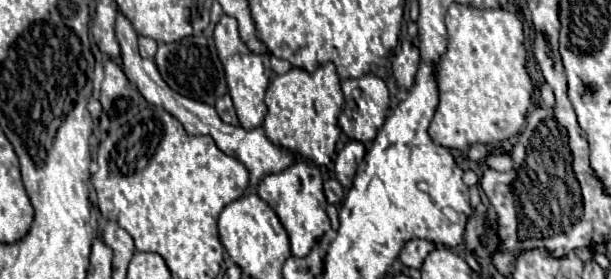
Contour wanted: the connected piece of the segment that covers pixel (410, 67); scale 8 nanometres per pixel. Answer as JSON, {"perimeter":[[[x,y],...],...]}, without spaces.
{"perimeter":[[[405,42],[401,52],[393,60],[393,74],[395,74],[397,82],[399,82],[399,86],[411,88],[411,84],[415,80],[415,72],[419,68],[419,62],[421,62],[419,48]]]}

